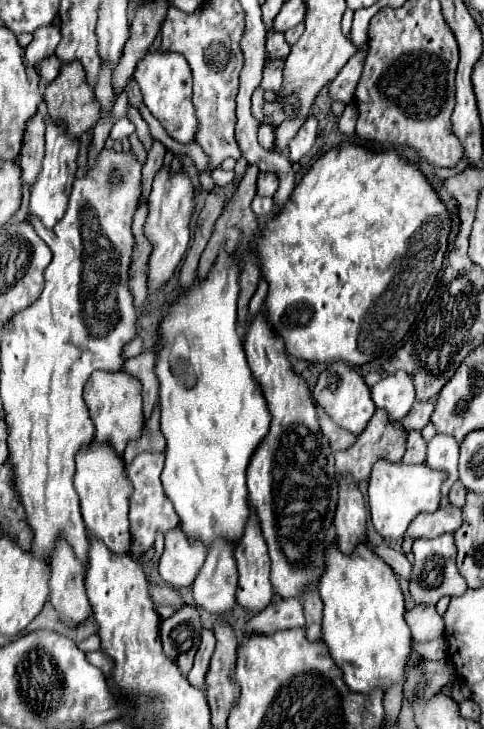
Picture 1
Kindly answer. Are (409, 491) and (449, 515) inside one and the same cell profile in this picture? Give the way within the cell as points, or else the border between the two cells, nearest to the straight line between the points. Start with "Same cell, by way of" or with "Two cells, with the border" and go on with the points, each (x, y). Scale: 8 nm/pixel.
Two cells, with the border (403, 539), (412, 520), (418, 514), (434, 513), (438, 508), (441, 508)

